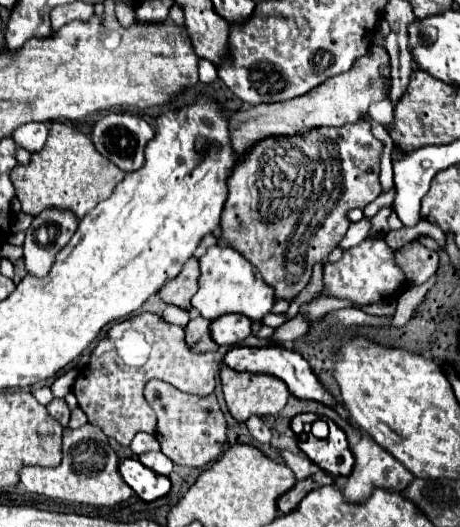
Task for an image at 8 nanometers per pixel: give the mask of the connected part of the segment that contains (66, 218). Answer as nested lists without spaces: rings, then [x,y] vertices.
[[[45,209],[35,215],[23,245],[27,273],[37,277],[47,275],[57,251],[69,243],[77,223],[79,219],[73,215],[73,211],[65,209]]]

